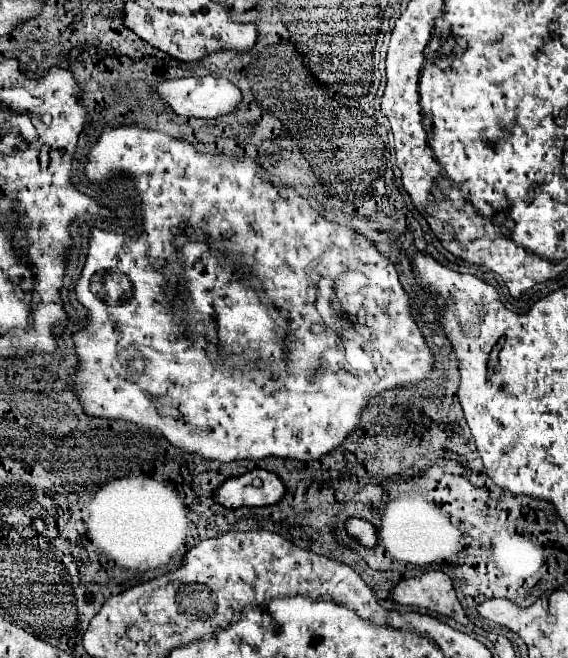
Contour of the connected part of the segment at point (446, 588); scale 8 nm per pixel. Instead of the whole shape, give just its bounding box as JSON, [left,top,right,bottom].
[391,572,468,624]

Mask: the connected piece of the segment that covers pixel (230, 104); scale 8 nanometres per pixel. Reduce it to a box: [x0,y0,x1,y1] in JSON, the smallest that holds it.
[155,76,241,118]

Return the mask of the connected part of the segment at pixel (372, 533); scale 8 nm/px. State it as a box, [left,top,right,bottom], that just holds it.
[345,518,377,548]

